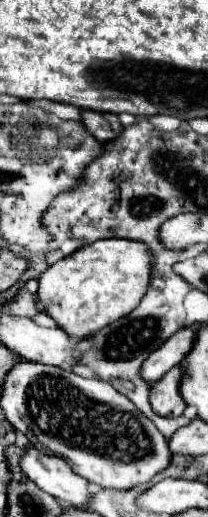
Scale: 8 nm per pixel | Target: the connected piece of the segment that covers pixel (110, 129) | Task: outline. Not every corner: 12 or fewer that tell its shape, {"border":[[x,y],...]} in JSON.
{"border":[[81,111],[85,129],[99,143],[115,139],[119,119],[109,113]]}

